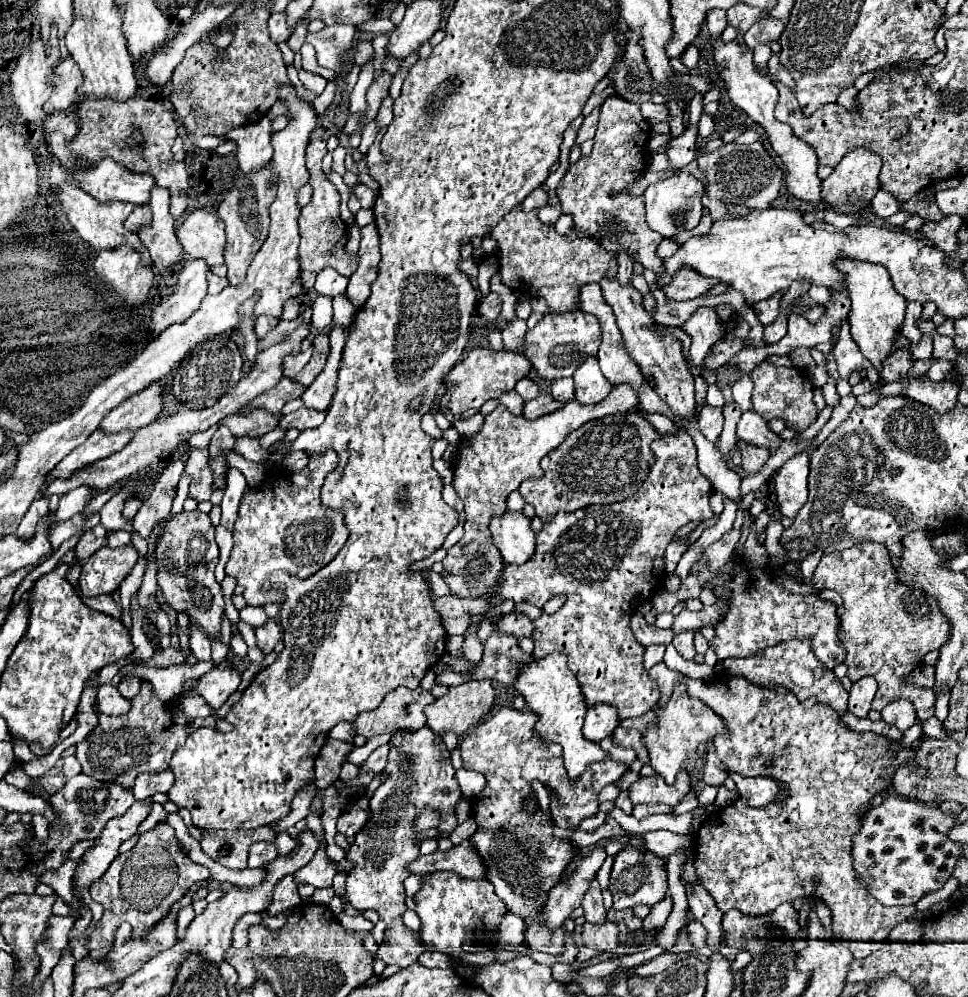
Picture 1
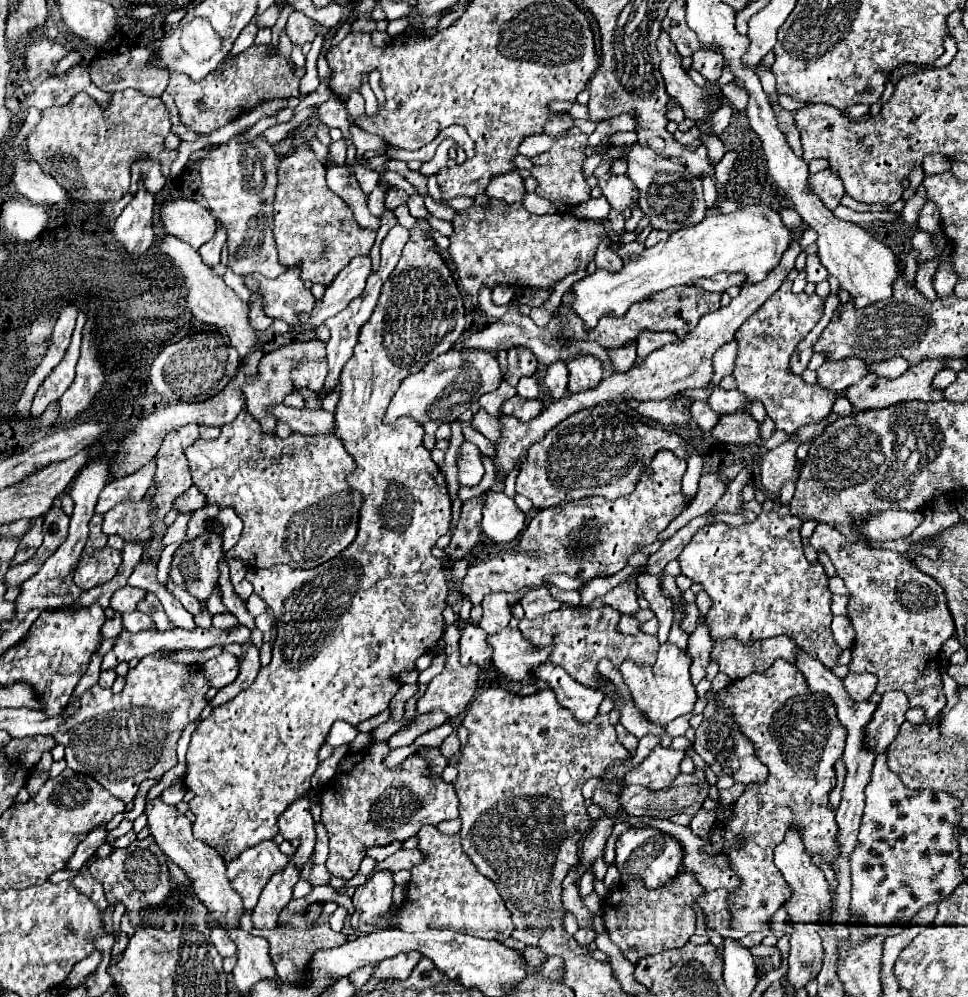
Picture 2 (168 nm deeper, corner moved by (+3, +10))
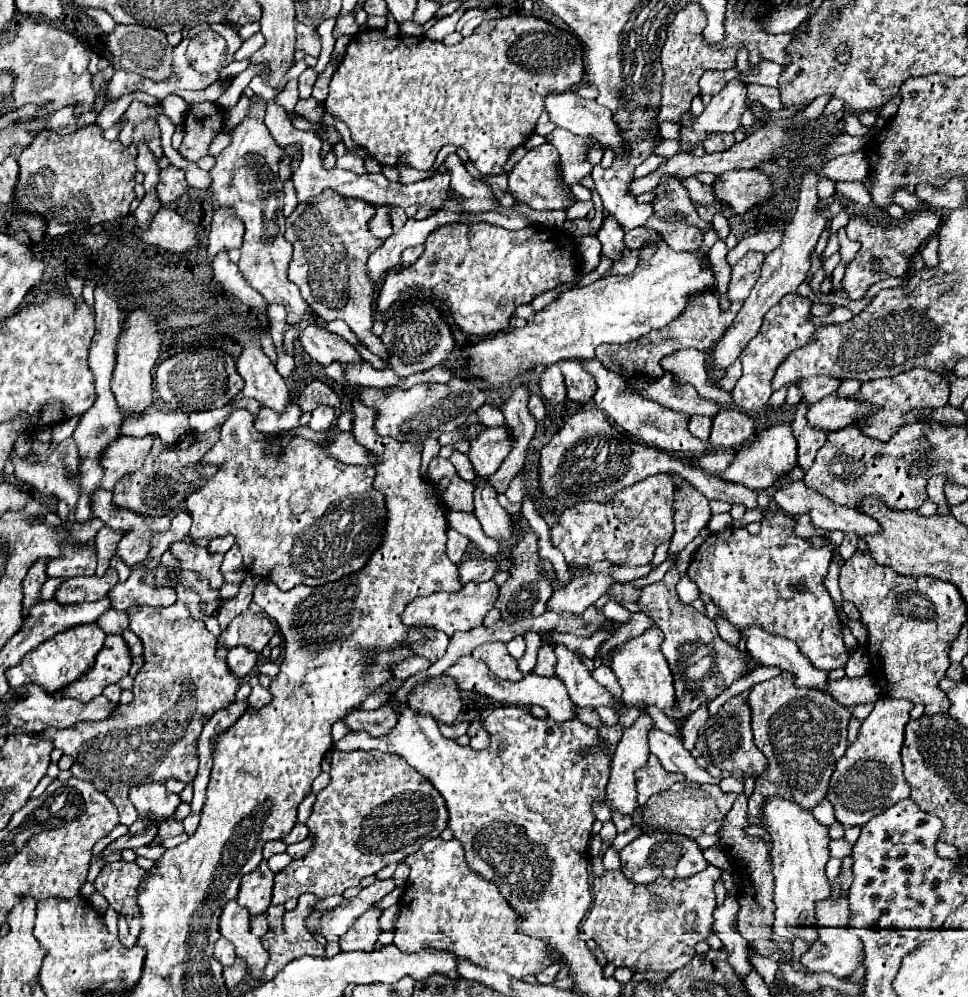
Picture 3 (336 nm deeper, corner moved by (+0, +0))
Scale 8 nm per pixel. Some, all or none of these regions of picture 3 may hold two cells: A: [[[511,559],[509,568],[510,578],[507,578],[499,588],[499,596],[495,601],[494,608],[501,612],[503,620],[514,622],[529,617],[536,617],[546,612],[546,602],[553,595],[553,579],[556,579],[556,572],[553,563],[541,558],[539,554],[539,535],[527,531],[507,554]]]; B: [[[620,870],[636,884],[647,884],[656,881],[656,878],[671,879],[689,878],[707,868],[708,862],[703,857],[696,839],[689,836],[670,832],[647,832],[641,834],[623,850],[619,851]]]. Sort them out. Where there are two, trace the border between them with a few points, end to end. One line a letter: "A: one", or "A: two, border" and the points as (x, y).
A: one
B: one

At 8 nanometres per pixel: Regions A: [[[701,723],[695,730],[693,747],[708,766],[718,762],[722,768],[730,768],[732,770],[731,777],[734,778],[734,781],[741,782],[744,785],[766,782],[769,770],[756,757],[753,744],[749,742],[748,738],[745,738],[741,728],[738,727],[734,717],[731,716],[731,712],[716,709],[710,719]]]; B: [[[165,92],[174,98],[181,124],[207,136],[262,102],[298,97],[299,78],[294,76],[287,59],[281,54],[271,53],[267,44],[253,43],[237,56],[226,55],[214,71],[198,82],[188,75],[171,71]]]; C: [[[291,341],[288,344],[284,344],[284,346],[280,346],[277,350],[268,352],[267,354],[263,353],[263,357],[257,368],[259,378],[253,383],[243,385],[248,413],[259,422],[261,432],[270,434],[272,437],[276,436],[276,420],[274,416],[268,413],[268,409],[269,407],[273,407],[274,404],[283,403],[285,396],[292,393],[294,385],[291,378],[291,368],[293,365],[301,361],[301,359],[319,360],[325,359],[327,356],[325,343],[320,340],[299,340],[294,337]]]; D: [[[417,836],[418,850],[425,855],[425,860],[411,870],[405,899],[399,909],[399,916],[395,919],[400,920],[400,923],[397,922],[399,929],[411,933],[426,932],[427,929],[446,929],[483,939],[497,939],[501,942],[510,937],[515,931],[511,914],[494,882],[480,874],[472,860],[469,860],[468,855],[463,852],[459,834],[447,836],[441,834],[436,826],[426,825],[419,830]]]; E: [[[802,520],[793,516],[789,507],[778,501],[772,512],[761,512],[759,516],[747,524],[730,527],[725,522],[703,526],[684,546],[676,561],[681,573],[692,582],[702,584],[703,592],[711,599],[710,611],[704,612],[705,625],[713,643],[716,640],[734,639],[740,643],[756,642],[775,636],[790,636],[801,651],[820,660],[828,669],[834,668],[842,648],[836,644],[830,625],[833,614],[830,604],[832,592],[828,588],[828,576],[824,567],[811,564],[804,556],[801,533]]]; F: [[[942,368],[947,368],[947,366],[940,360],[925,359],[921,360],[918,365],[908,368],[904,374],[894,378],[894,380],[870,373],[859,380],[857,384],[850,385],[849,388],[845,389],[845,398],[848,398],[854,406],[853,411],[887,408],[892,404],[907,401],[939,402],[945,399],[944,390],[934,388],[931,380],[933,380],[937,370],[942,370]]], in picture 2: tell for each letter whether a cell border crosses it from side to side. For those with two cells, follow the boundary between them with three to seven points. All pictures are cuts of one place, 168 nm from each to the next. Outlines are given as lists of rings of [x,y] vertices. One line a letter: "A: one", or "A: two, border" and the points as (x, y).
A: one
B: one
C: one
D: one
E: one
F: one

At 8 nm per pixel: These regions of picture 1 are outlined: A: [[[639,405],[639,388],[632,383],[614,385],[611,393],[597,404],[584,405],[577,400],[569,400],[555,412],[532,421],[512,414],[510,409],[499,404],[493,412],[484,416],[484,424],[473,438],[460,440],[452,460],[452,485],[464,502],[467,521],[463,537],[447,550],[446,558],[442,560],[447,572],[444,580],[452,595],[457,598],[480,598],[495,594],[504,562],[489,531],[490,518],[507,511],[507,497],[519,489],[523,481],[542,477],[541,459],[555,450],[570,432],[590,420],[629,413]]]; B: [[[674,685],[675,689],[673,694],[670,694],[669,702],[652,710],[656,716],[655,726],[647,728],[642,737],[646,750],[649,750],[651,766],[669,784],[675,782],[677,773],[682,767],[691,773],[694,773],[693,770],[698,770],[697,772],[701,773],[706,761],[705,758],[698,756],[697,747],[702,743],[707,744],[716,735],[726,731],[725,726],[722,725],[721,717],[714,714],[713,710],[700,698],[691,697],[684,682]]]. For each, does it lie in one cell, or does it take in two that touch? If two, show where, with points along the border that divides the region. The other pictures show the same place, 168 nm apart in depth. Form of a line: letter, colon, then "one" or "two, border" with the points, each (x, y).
A: one
B: one

